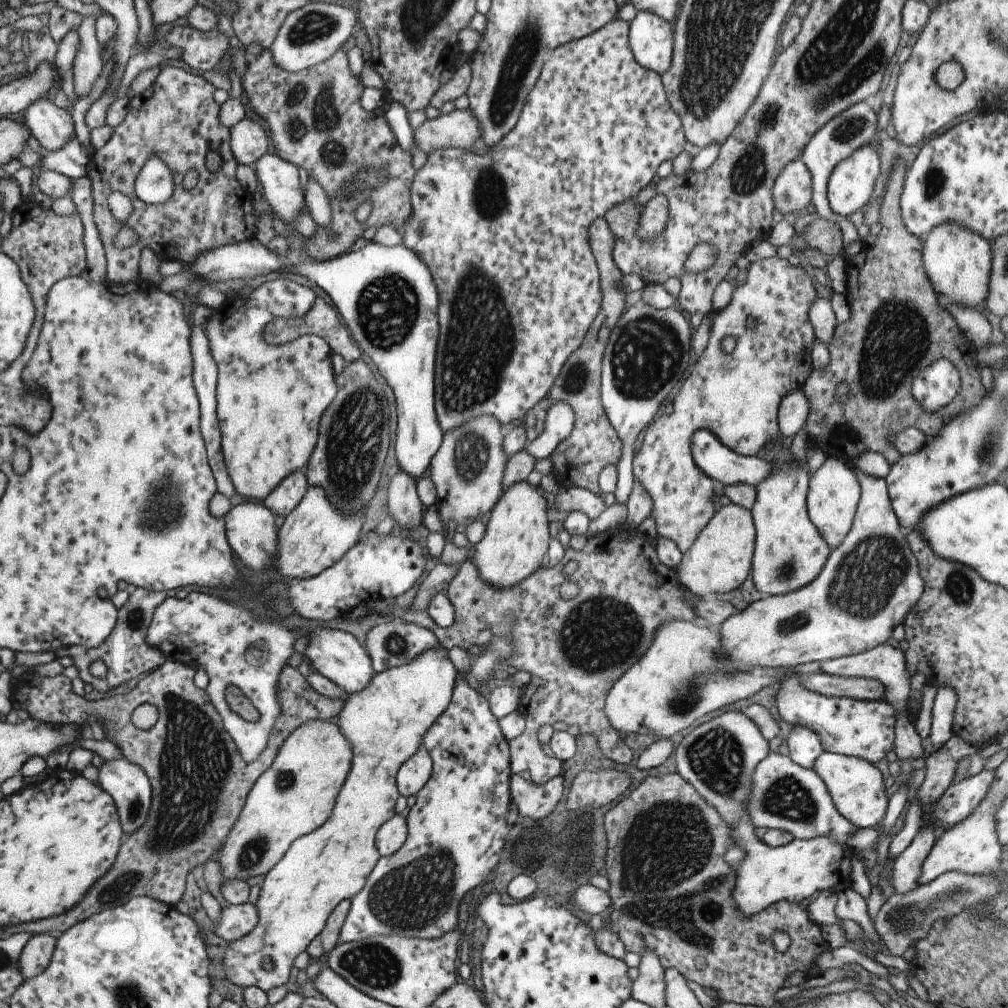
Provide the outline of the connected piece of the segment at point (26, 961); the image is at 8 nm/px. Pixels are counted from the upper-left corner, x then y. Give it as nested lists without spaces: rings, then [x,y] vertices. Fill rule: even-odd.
[[[36,933],[25,943],[18,956],[18,971],[22,982],[46,970],[54,949],[55,936]]]

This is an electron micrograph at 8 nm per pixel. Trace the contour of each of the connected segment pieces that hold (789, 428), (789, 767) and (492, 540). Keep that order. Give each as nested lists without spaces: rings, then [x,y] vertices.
[[[800,389],[788,392],[780,400],[776,422],[779,435],[793,436],[805,424],[809,401]]]
[[[769,752],[754,768],[751,790],[744,811],[754,827],[781,829],[793,839],[829,837],[847,848],[846,842],[857,826],[846,821],[835,808],[824,782],[813,769],[795,764],[789,757]]]
[[[525,479],[500,491],[496,504],[483,518],[486,529],[481,540],[474,544],[475,555],[469,560],[477,567],[478,577],[490,587],[512,587],[542,566],[550,541],[545,504],[545,498]]]

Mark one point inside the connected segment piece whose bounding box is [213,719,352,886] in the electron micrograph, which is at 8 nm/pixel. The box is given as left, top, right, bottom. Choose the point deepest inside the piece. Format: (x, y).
(295, 794)

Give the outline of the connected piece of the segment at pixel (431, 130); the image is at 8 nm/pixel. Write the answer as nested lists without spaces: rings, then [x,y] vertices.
[[[469,108],[426,118],[422,125],[412,130],[412,139],[413,144],[427,155],[442,148],[468,150],[473,144],[482,144],[480,128]]]

